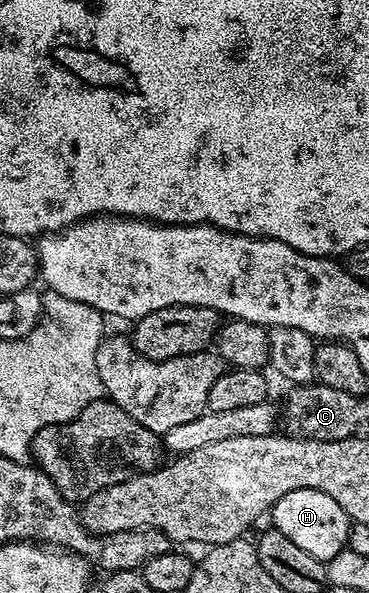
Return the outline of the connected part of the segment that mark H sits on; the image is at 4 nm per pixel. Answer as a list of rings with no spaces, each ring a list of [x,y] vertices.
[[[299,488],[287,492],[273,505],[271,511],[272,529],[283,532],[287,540],[292,540],[307,556],[315,556],[315,560],[327,563],[335,557],[340,550],[346,549],[349,544],[349,527],[351,520],[327,492],[319,492],[311,488]]]

